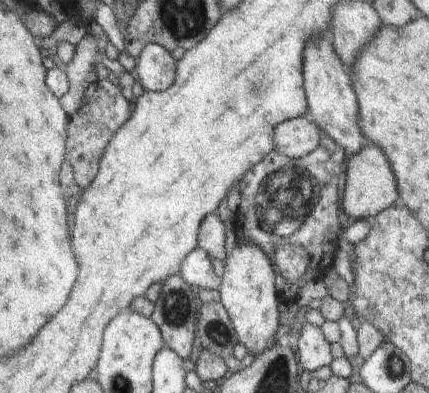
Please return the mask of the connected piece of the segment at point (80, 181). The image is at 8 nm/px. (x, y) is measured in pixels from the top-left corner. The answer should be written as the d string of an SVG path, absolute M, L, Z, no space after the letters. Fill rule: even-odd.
M108 79L96 80L85 89L82 105L68 119L67 160L73 167L73 175L79 187L87 187L97 175L99 161L109 146L113 135L129 120L132 115L131 105Z

